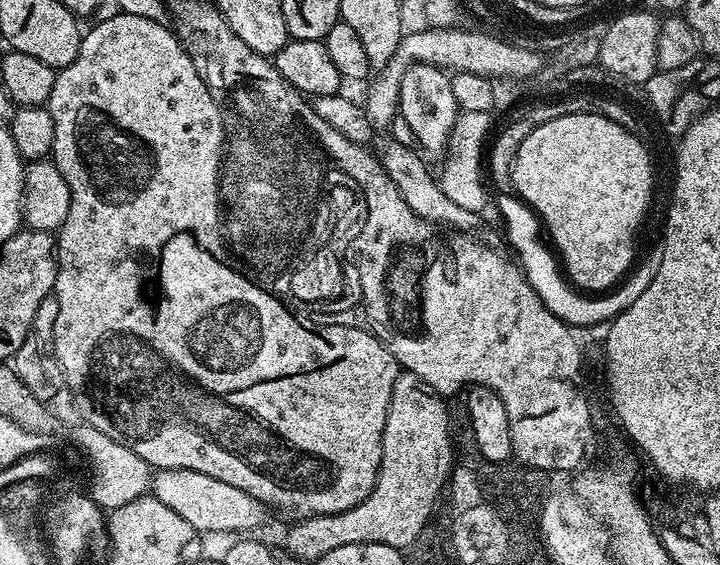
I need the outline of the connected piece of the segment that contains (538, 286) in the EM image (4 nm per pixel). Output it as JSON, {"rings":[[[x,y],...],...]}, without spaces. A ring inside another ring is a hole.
{"rings":[[[501,193],[497,199],[499,199],[498,210],[506,226],[506,236],[519,258],[517,261],[521,272],[527,278],[528,285],[538,294],[552,314],[570,325],[596,325],[615,319],[618,313],[641,297],[642,292],[654,280],[654,275],[661,265],[660,252],[653,250],[644,260],[642,258],[621,284],[612,291],[599,296],[584,295],[567,282],[555,253],[546,242],[546,245],[544,244],[542,222],[533,209],[511,193]]]}

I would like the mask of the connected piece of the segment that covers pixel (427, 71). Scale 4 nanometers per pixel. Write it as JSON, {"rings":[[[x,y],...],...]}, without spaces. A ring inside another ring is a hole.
{"rings":[[[412,64],[402,74],[398,115],[406,118],[406,126],[412,132],[412,140],[420,143],[419,151],[425,157],[443,157],[447,153],[452,127],[458,115],[452,76],[436,64]]]}

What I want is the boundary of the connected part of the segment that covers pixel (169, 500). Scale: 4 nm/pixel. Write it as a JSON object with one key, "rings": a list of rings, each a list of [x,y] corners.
{"rings":[[[159,469],[153,473],[150,492],[163,505],[181,515],[202,534],[205,534],[204,532],[247,533],[244,531],[258,527],[265,520],[268,512],[267,507],[260,500],[246,494],[245,491],[194,470]]]}

